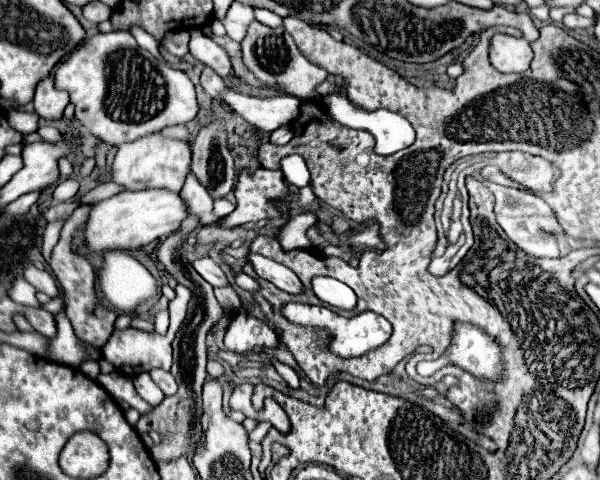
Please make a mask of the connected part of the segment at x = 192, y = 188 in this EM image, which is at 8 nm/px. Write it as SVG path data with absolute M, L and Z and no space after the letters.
M188 173L188 181L184 183L184 187L182 187L182 191L180 191L184 197L184 201L186 203L190 203L188 205L188 209L190 209L190 213L192 215L196 215L199 217L200 226L207 226L218 220L213 214L213 199L198 183L198 179L192 175L192 173Z

